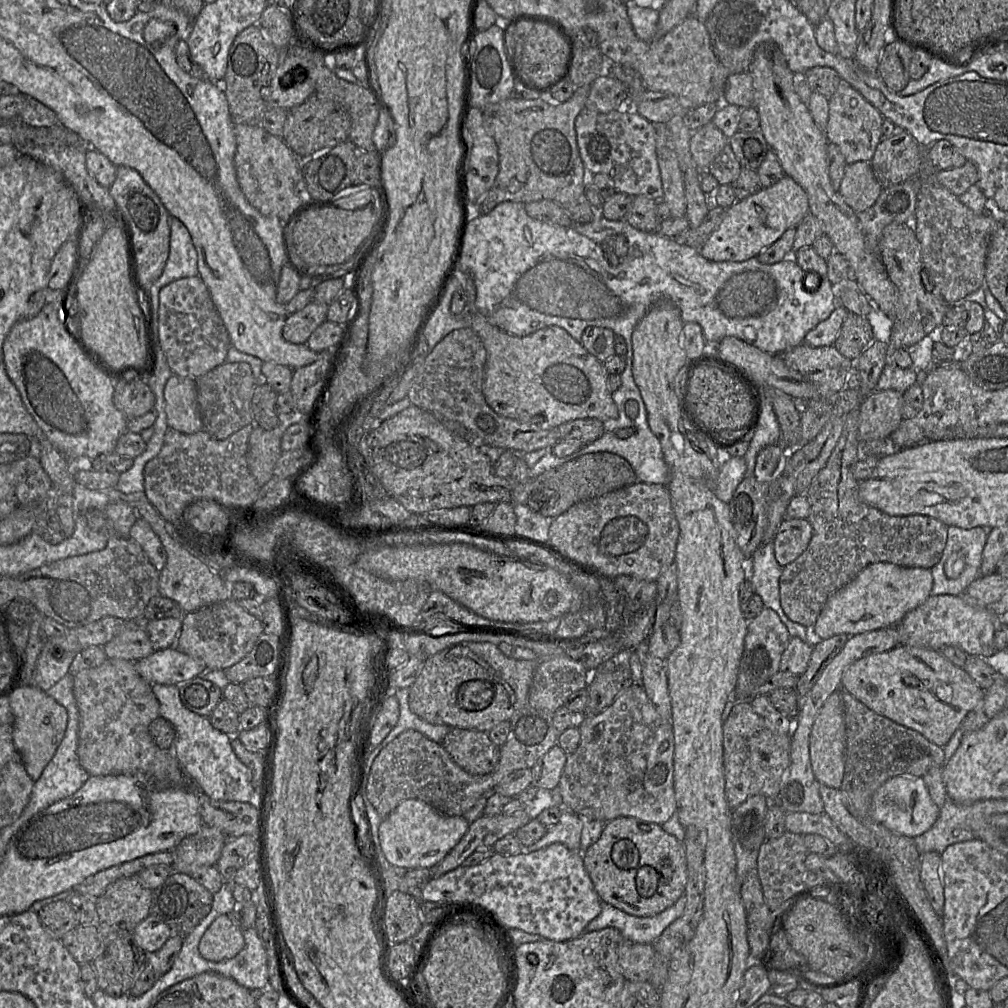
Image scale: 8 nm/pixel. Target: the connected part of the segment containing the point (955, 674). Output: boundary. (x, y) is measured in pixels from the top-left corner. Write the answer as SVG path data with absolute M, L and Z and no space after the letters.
M897 645L891 650L871 654L850 664L841 677L841 689L875 713L915 730L937 746L944 747L959 728L965 716L984 699L980 688L969 674L944 657L939 651Z

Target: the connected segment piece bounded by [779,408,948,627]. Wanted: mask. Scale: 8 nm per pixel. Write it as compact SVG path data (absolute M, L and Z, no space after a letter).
M855 408L846 415L844 427L836 447L834 448L826 465L813 479L805 494L803 494L807 497L810 503L810 513L809 513L809 516L806 518L806 520L809 521L809 523L813 528L813 535L806 550L792 563L783 567L782 574L779 578L779 593L780 593L781 608L785 613L785 615L791 621L799 623L803 626L807 626L807 627L813 626L823 606L828 600L828 598L838 589L840 589L847 583L851 582L866 566L873 563L887 562L887 563L892 563L903 567L920 567L925 569L931 569L934 565L936 565L940 561L946 546L946 541L948 536L948 531L947 531L948 526L945 525L943 522L925 515L890 516L874 507L867 505L860 499L859 481L857 481L851 473L851 466L857 460L859 460L859 441L858 441L859 412L860 412L860 409Z

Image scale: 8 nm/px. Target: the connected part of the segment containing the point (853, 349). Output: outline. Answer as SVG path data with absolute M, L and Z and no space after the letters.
M849 313L833 346L845 358L855 360L873 339L873 330L866 317Z

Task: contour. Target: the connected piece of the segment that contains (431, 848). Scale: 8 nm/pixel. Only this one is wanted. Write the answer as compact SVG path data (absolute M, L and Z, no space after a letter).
M407 799L383 818L378 833L382 852L389 863L406 869L430 869L458 844L468 828L469 822L463 816L447 816L422 800Z

